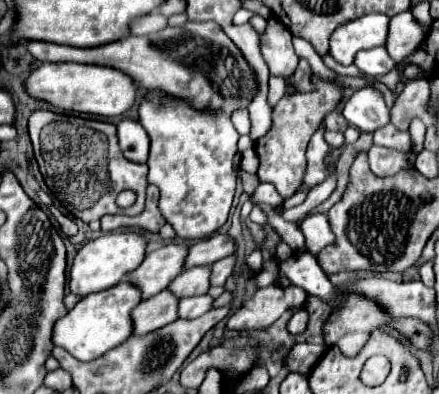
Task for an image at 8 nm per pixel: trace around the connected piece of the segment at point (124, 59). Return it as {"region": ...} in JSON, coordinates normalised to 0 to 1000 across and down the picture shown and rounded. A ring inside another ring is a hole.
{"region":[[[426,53],[417,69],[376,69],[330,94],[285,94],[207,124],[139,119],[116,109],[62,109],[62,119],[84,155],[166,155],[257,170],[294,190],[321,226],[362,226],[399,246],[431,251],[449,277],[485,272],[517,287],[540,272],[558,277],[567,266],[567,241],[585,231],[585,211],[576,211],[576,180],[567,180],[567,165],[558,150],[549,150],[549,135],[531,104],[485,53]]]}

